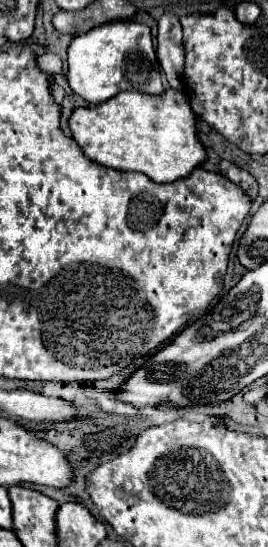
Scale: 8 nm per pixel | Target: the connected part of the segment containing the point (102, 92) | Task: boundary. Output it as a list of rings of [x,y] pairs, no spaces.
[[[116,21],[108,25],[104,23],[88,33],[76,35],[68,47],[68,85],[76,95],[80,95],[88,103],[102,103],[120,91],[142,91],[150,95],[160,95],[164,91],[164,85],[160,79],[160,67],[152,47],[150,27],[136,21]]]

